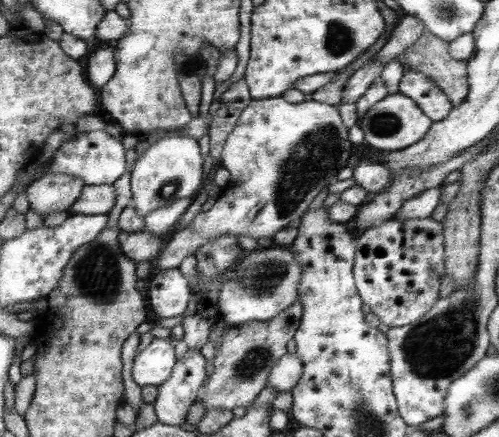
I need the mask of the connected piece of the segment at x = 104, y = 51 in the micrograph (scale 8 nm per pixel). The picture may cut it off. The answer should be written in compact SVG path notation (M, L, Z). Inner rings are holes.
M99 42L84 60L84 65L91 84L100 90L115 73L114 50L105 42Z

